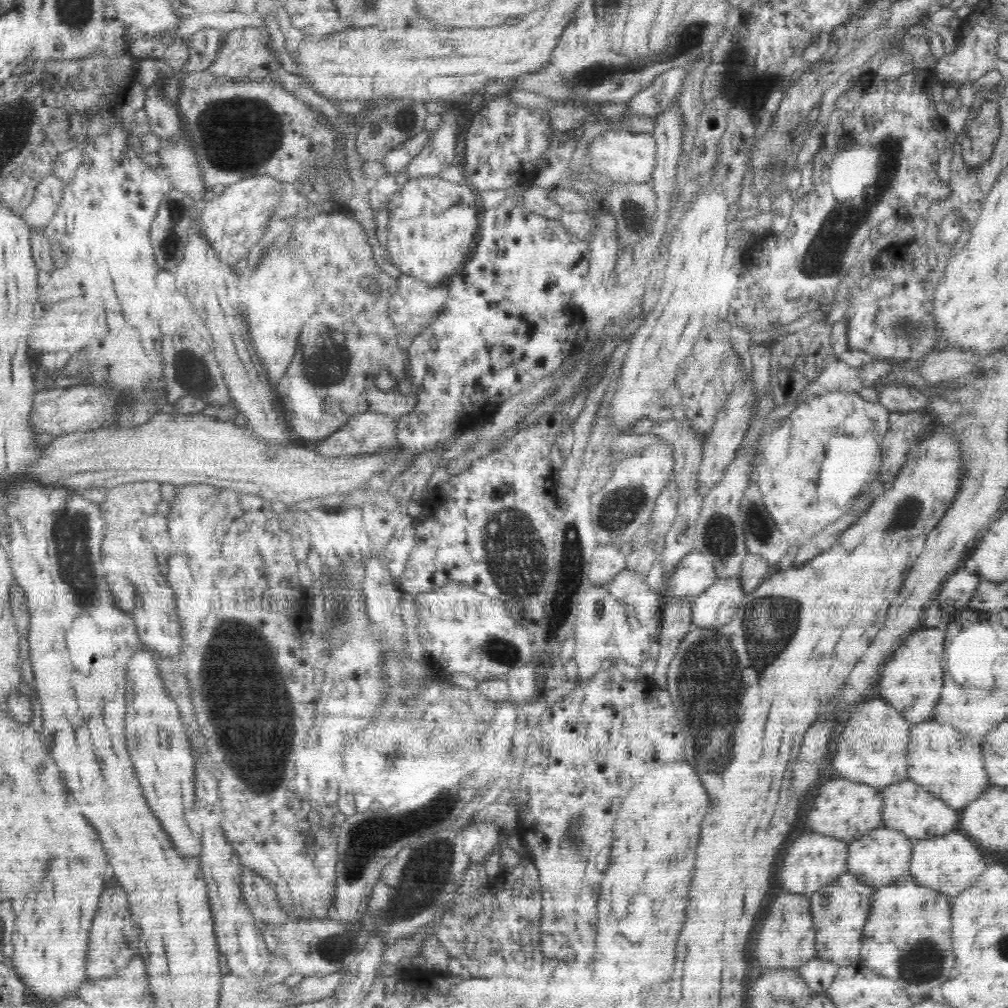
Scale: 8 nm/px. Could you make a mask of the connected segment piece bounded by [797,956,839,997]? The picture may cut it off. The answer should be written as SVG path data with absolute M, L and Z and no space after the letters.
M816 956L806 962L806 966L797 970L800 979L811 989L812 996L816 997L825 994L830 984L837 976L839 967L833 962L824 960L821 956Z

